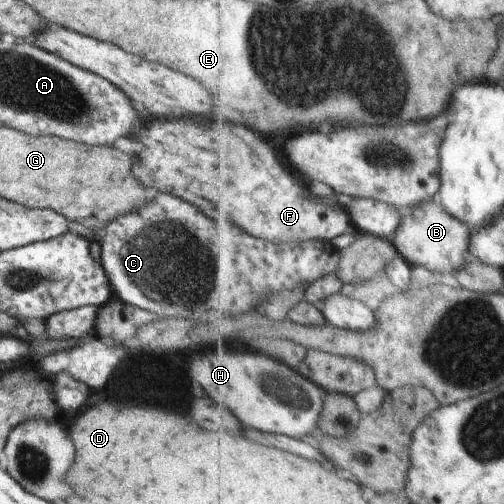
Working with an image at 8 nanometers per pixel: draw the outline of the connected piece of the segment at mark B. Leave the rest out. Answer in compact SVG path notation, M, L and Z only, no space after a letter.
M431 198L429 202L423 202L421 206L415 204L413 210L402 210L403 222L397 228L397 234L392 243L411 266L423 266L431 272L443 272L443 274L455 274L463 270L469 262L471 231L470 227L447 212L443 202L439 198Z

